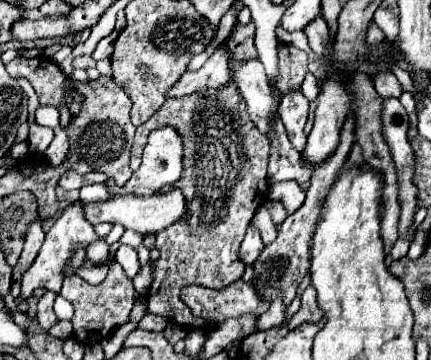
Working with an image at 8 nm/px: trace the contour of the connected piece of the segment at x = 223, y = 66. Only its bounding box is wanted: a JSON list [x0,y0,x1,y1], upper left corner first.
[166,42,230,98]

